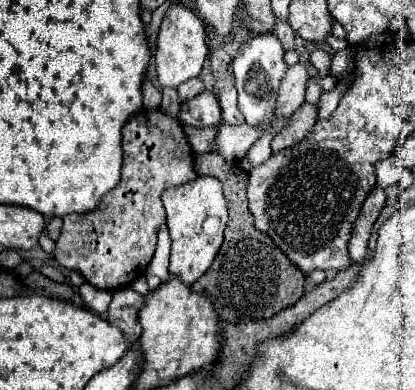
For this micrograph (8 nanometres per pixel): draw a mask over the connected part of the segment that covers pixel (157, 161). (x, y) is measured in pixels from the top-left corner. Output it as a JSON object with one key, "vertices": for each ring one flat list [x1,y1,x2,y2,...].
{"vertices":[[160,109,140,111,124,125,122,151,124,163,118,187,102,199,96,211,66,215,62,233,56,239,54,259,70,271,80,271,98,289,120,289,144,275,156,249,158,227,166,219,162,193,198,177,192,165,192,149,180,121]]}

